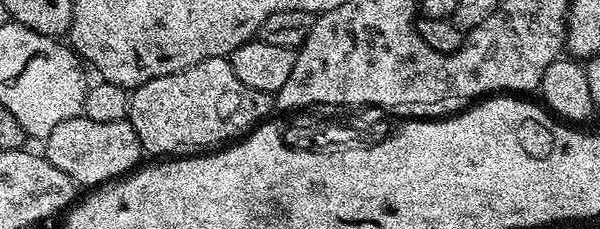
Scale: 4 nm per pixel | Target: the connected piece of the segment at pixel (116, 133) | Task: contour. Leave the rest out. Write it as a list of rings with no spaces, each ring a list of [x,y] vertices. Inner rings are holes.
[[[84,115],[65,119],[51,131],[44,145],[43,151],[50,163],[70,175],[81,187],[96,187],[126,176],[143,157],[139,137],[127,119],[110,123],[97,123]]]

